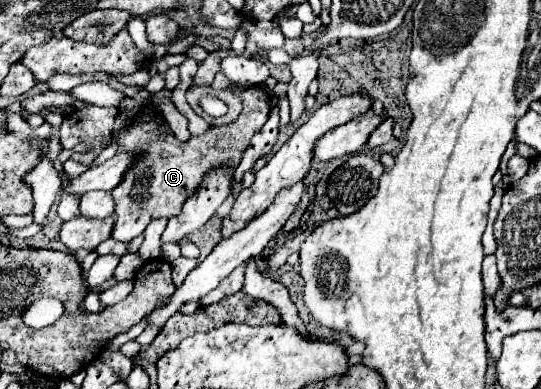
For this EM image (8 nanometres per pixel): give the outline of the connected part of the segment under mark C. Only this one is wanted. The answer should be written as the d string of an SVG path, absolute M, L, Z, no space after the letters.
M258 86L246 88L236 94L240 94L244 102L244 110L236 122L210 128L202 136L192 136L186 144L178 142L170 132L168 136L164 136L164 140L156 140L156 144L148 148L148 156L144 156L144 160L140 160L140 164L136 164L132 172L128 172L124 184L112 190L112 196L116 200L116 224L112 230L114 240L130 242L138 234L142 234L152 220L176 216L176 212L180 212L180 204L184 204L184 200L192 196L192 192L196 192L196 184L200 184L200 176L204 176L208 168L214 168L216 164L238 166L252 136L260 132L260 128L268 120L270 96Z

